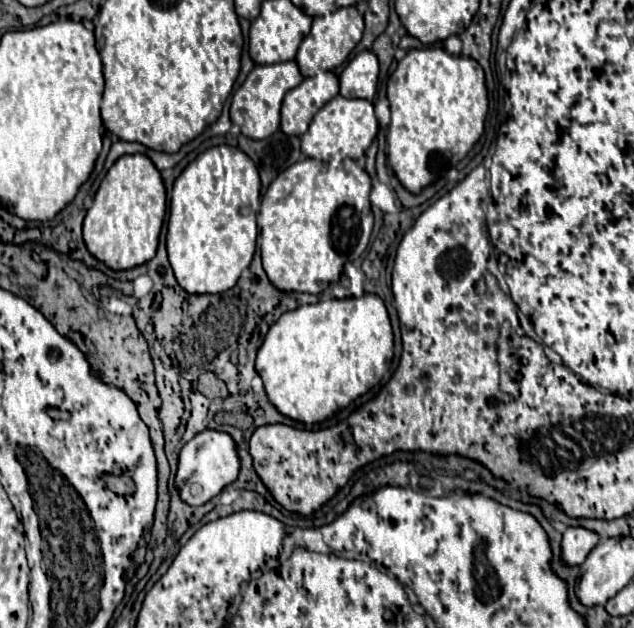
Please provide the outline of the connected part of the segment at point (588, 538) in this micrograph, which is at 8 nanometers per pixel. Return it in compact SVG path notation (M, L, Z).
M569 527L563 533L561 541L561 559L567 567L577 567L585 561L589 551L597 545L599 537L593 531L583 527Z

